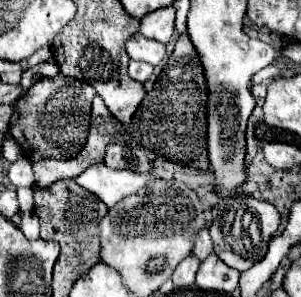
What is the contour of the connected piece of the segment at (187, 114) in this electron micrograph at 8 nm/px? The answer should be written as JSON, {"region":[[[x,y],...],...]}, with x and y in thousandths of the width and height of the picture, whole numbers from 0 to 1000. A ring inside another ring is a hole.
{"region":[[[601,114],[581,168],[528,249],[515,296],[475,330],[462,370],[442,384],[429,418],[389,411],[389,397],[355,370],[342,337],[316,323],[309,364],[302,364],[302,444],[282,498],[229,539],[123,539],[110,545],[110,579],[116,579],[116,613],[130,626],[169,626],[189,606],[209,599],[249,599],[269,579],[282,579],[296,559],[342,545],[342,512],[349,492],[382,478],[382,485],[422,485],[422,478],[462,478],[475,498],[542,525],[561,545],[615,552],[615,559],[648,559],[668,572],[694,566],[694,525],[688,525],[688,343],[694,343],[694,310],[681,296],[681,249],[668,229],[668,202],[654,189],[654,168],[641,162],[641,141],[628,135],[628,114]]]}

